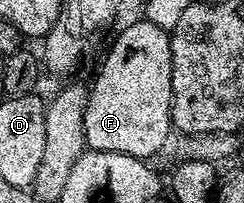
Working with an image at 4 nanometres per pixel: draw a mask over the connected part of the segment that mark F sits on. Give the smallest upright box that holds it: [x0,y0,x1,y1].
[85,18,172,158]

